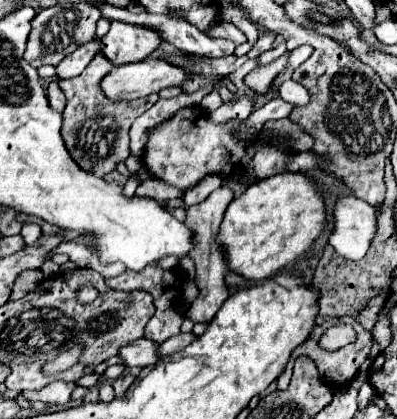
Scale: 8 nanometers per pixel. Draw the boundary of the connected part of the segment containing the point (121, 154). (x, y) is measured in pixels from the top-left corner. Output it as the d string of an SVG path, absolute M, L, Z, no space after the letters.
M98 53L82 75L58 83L68 99L62 113L62 139L66 143L66 149L80 169L94 173L96 177L106 177L108 173L116 171L116 165L120 161L126 161L130 157L130 127L136 117L140 117L158 101L158 95L134 101L110 101L102 97L104 93L100 91L100 79L110 73L112 67L114 65L102 53Z

